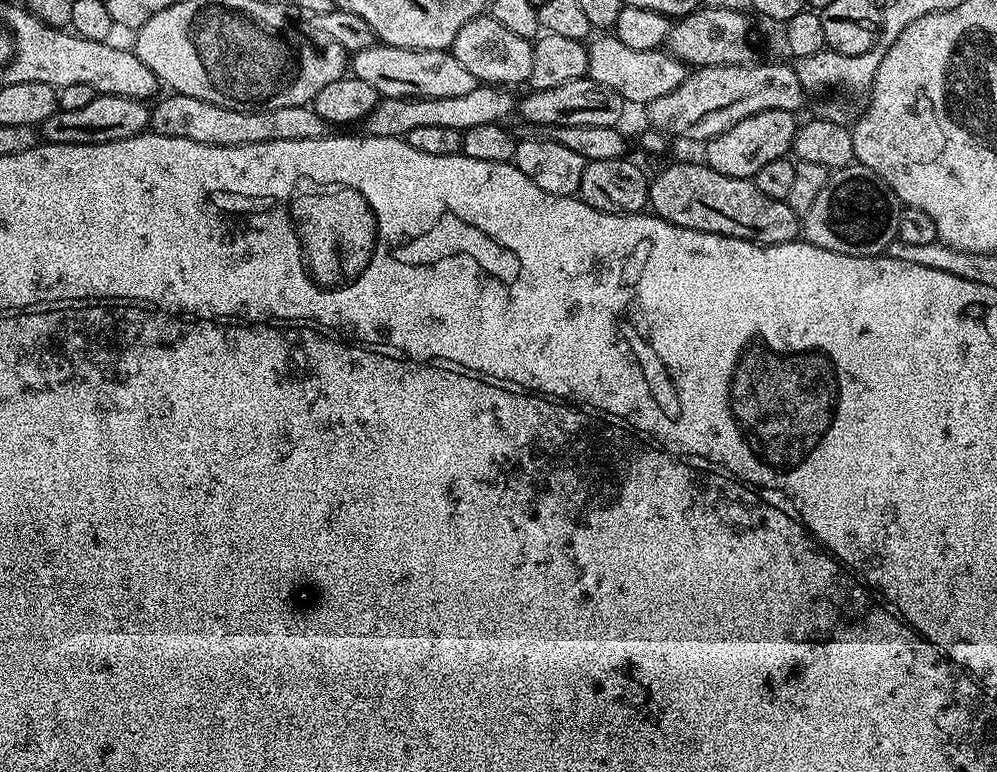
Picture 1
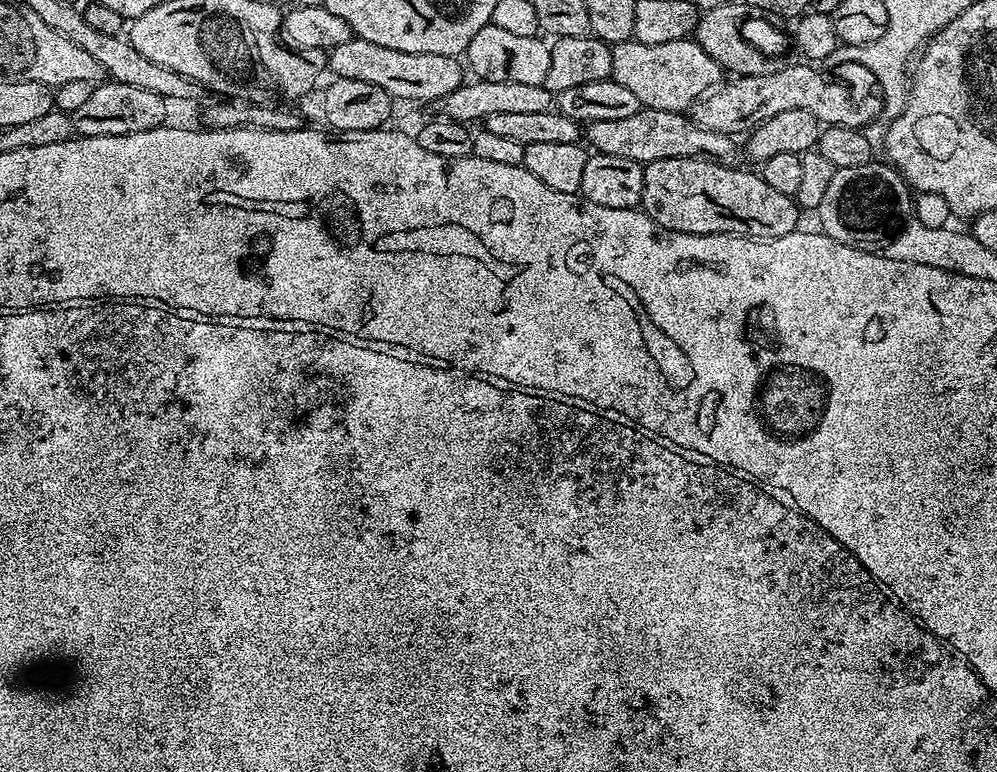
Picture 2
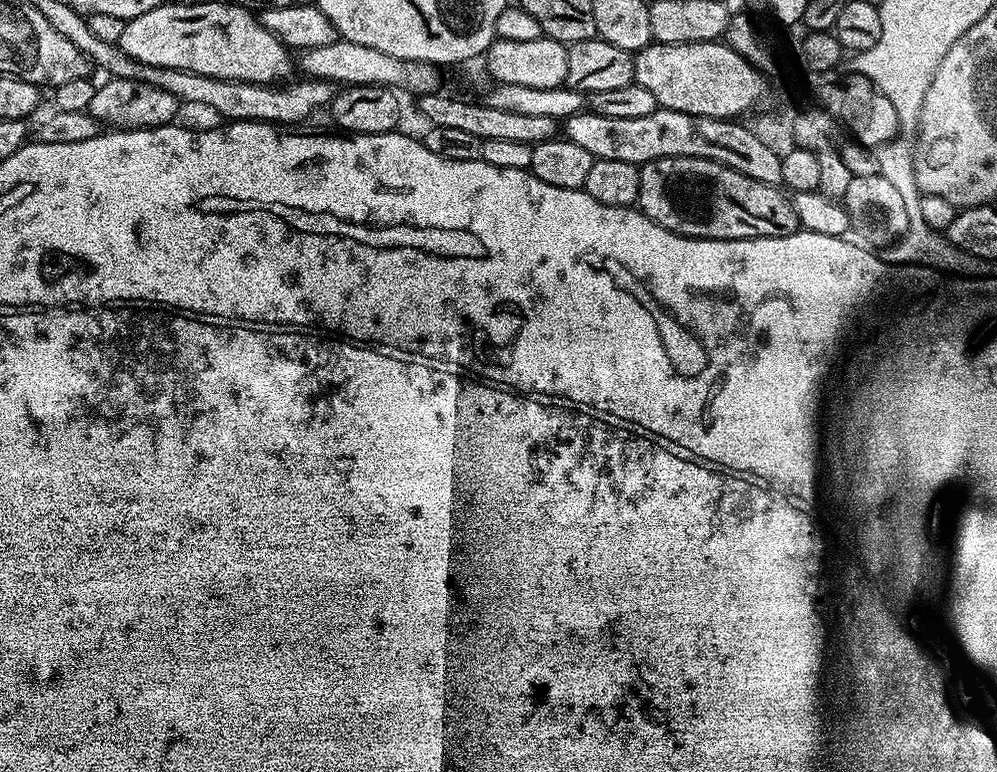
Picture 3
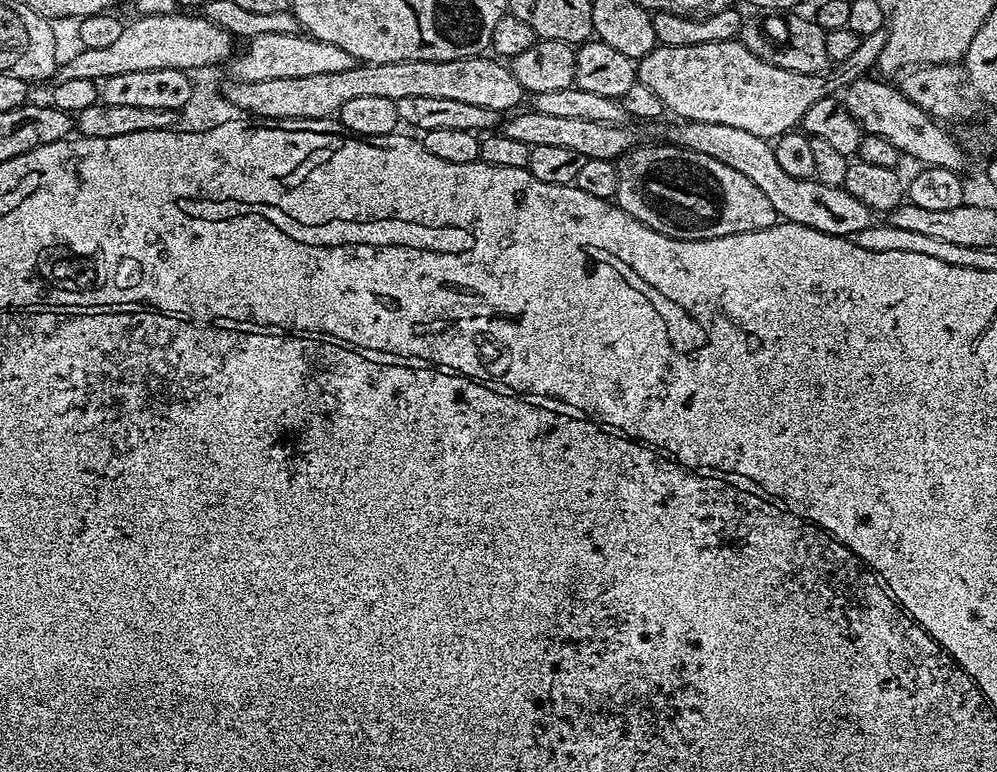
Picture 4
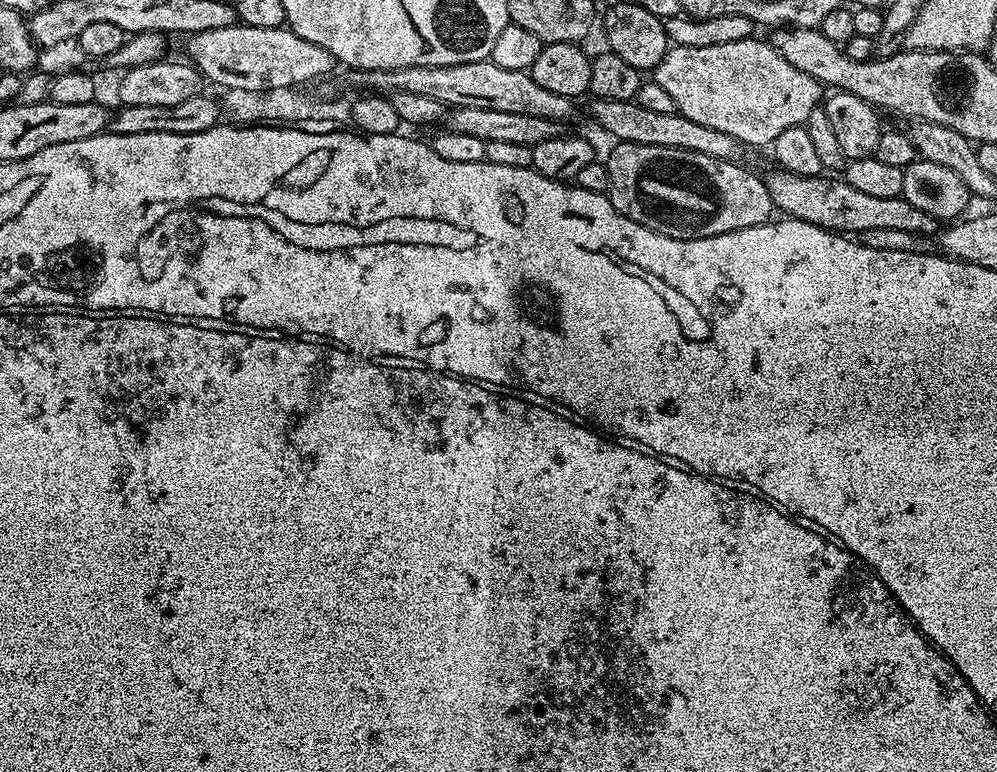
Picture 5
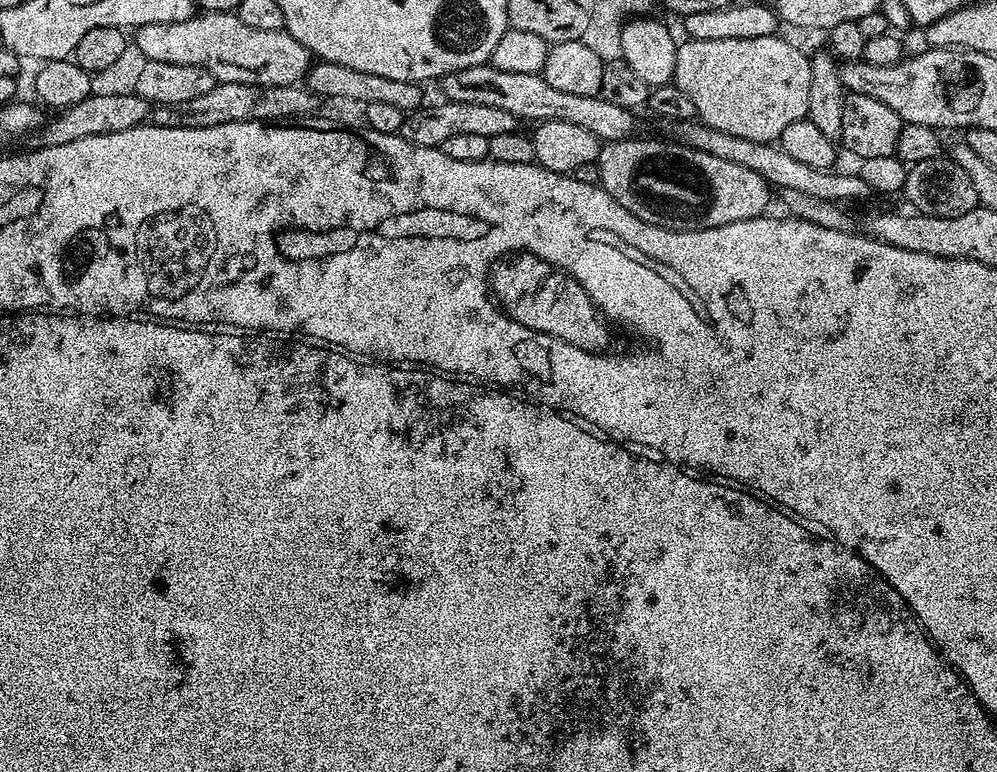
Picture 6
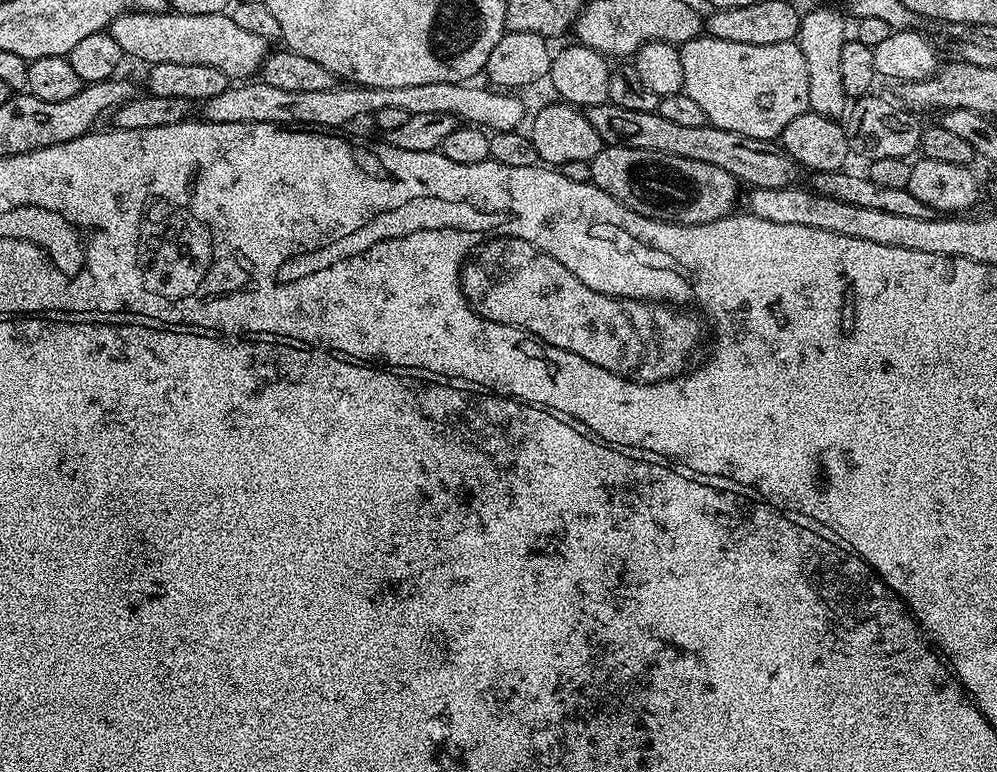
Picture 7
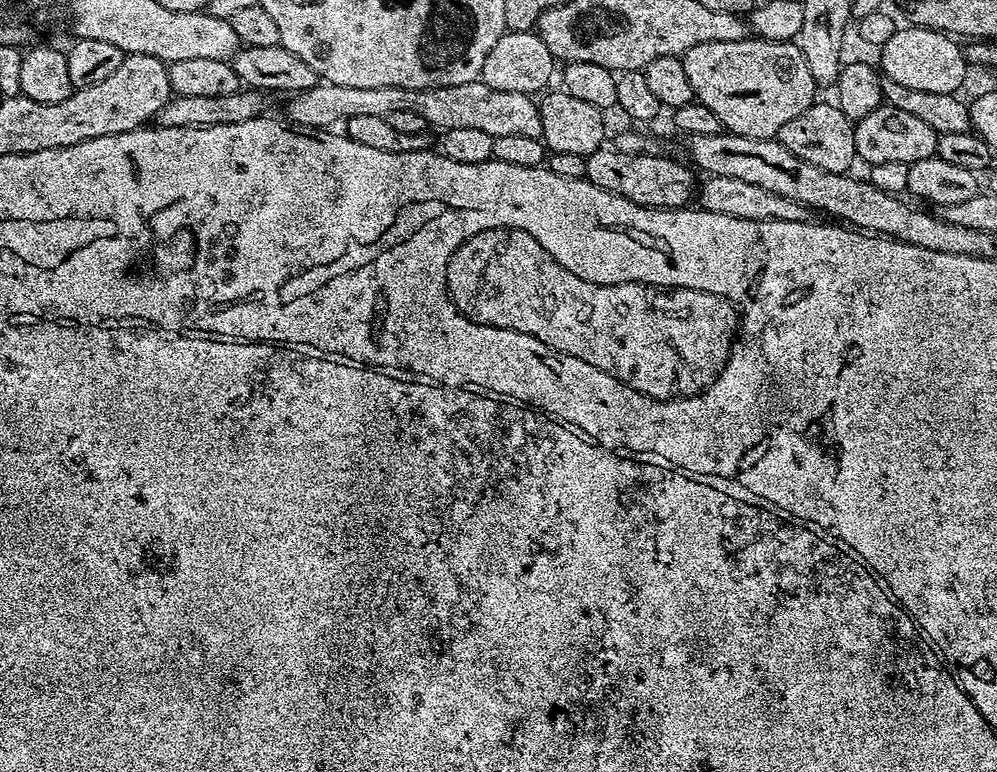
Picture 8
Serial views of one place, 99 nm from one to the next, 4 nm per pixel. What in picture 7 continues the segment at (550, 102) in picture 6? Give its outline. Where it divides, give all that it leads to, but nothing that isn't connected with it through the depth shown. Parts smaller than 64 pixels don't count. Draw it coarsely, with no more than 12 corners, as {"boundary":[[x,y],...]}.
{"boundary":[[587,109],[613,148],[710,162],[741,185],[791,188],[798,166],[773,141],[682,126],[659,111]]}

